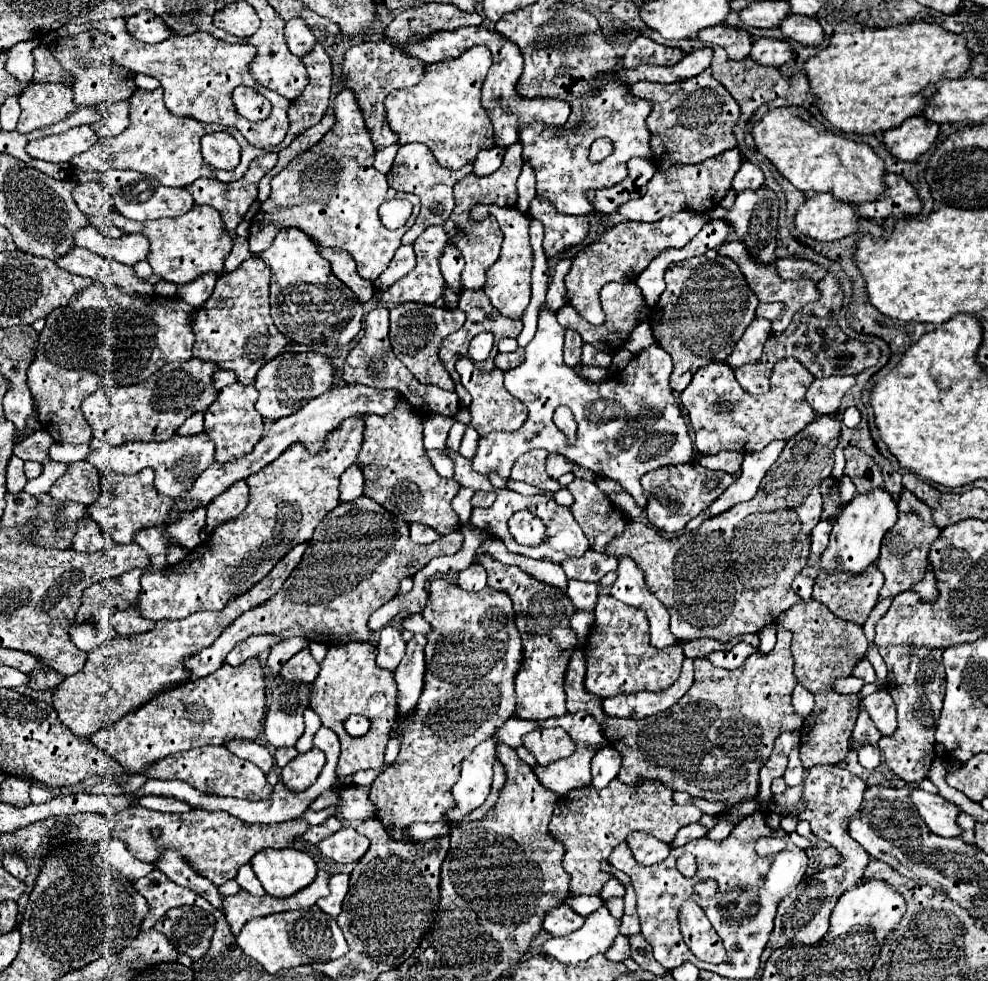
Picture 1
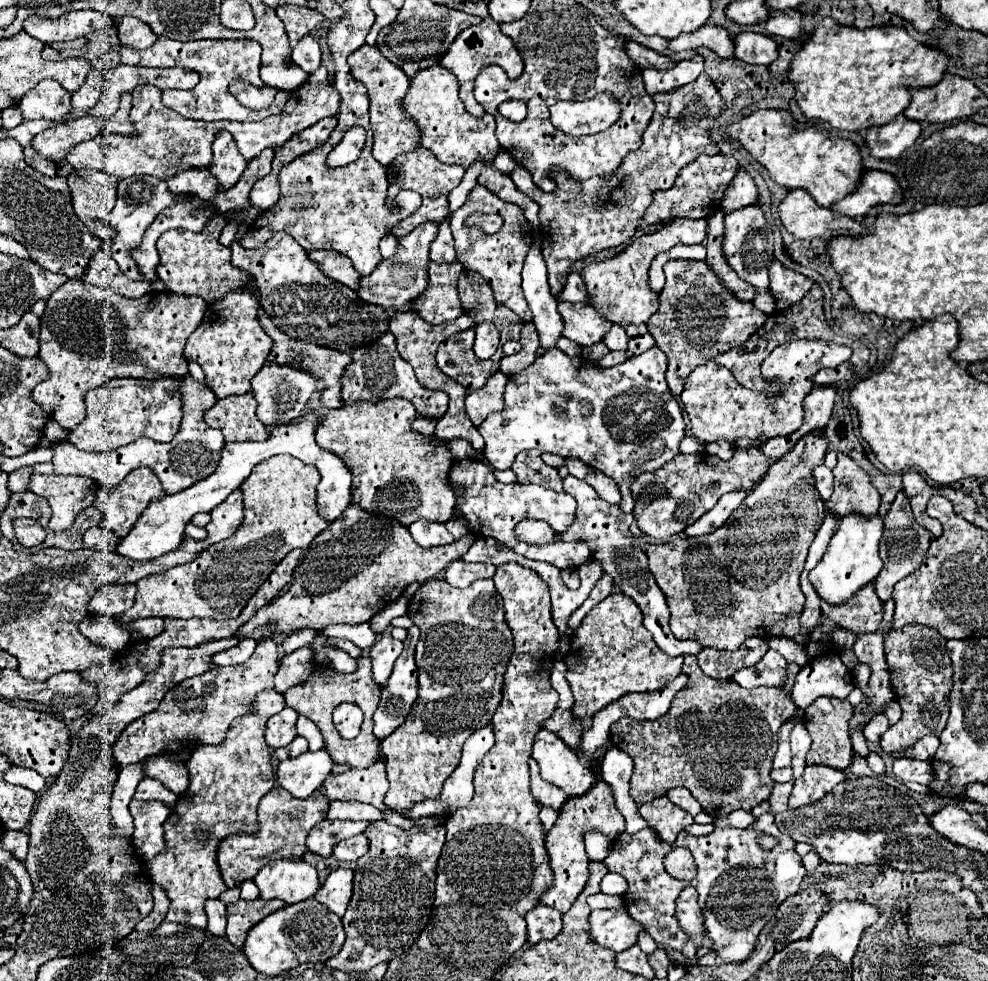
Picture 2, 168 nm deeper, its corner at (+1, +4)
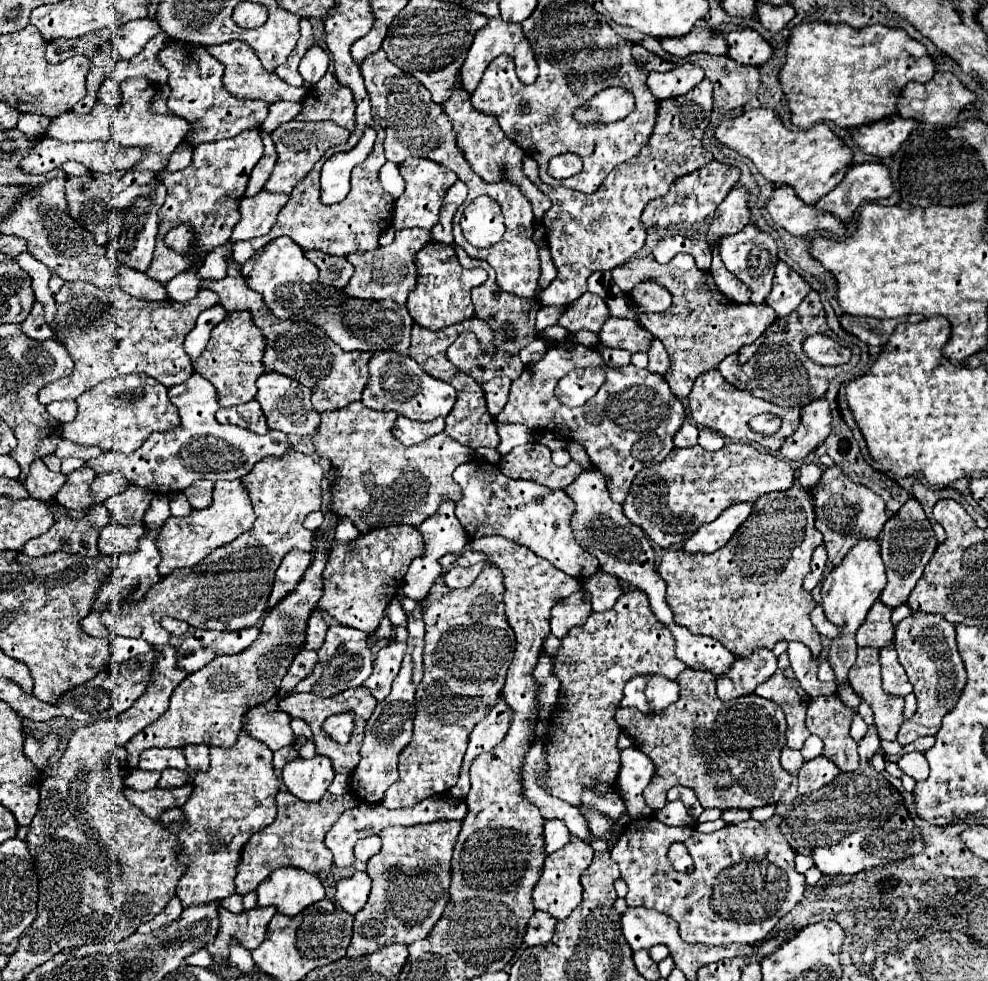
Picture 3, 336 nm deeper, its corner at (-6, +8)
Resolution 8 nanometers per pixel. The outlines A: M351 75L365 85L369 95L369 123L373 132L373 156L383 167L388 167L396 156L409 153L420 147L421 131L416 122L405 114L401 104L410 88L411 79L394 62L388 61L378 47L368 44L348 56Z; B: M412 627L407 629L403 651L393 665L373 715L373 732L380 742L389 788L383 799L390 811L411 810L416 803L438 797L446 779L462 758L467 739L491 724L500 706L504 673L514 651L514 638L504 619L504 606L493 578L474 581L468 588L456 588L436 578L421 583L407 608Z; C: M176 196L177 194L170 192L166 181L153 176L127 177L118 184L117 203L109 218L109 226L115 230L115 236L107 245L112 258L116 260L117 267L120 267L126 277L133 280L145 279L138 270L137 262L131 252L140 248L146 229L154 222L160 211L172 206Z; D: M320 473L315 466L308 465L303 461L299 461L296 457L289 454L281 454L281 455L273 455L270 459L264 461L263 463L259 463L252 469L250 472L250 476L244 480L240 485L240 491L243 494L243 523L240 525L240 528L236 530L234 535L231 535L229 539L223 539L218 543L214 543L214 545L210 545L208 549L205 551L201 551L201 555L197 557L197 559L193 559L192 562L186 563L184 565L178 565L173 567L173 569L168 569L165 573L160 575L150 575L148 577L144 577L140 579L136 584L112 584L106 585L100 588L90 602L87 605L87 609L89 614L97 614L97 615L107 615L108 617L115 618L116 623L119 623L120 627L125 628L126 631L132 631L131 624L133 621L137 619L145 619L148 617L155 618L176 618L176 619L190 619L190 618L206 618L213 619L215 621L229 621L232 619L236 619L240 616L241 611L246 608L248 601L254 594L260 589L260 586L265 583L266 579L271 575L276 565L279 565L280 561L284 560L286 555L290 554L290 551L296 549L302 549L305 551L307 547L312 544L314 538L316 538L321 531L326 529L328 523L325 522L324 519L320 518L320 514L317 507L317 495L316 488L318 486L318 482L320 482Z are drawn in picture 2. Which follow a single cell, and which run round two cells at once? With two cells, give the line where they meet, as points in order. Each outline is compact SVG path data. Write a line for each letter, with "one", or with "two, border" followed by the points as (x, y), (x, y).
A: one
B: two, border (413, 625), (419, 629), (419, 639), (414, 647), (416, 697), (407, 717), (381, 742)
C: one
D: two, border (136, 584), (132, 605), (115, 618)

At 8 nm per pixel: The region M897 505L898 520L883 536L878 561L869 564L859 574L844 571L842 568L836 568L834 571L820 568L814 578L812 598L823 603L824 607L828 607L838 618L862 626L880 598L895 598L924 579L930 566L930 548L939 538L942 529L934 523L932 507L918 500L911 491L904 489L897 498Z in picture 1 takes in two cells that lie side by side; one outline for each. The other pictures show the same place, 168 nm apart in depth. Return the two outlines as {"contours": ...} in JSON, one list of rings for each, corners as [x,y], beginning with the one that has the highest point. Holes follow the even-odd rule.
{"contours":[[[[904,489],[897,498],[897,505],[898,520],[883,536],[880,555],[876,561],[884,576],[884,583],[879,591],[880,598],[895,598],[924,579],[925,572],[930,566],[928,561],[930,548],[942,530],[934,523],[932,507],[918,500],[911,491]]],[[[876,562],[869,564],[864,571],[853,574],[852,571],[844,571],[836,568],[834,571],[819,569],[817,577],[814,578],[812,598],[814,601],[823,603],[838,618],[857,623],[862,626],[868,618],[869,612],[875,608],[880,601],[879,591],[884,583],[884,576],[877,567]]]]}

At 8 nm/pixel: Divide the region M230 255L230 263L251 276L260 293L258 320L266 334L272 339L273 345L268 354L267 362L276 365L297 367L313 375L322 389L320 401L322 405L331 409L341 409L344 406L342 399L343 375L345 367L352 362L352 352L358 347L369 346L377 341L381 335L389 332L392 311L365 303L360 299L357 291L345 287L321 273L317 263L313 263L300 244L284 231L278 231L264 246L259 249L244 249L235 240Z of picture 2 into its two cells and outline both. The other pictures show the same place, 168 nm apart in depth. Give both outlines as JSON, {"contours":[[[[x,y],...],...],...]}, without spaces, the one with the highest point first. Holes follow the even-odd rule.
{"contours":[[[[284,231],[275,233],[259,249],[244,249],[238,244],[237,239],[231,250],[230,263],[251,276],[251,281],[254,282],[260,293],[260,305],[263,307],[265,315],[268,315],[272,323],[280,328],[280,331],[284,331],[286,335],[293,337],[293,339],[331,347],[331,349],[343,353],[350,353],[358,347],[369,346],[369,344],[377,341],[381,335],[389,332],[392,311],[365,303],[363,299],[360,299],[357,291],[353,291],[350,287],[345,287],[321,273],[318,264],[313,263],[308,257],[308,252],[304,251],[300,244],[290,235],[285,234]]],[[[261,305],[258,307],[257,317],[261,327],[264,328],[265,333],[269,335],[273,342],[267,362],[281,366],[289,365],[291,367],[297,367],[297,369],[312,374],[322,389],[322,393],[320,393],[322,405],[327,410],[341,409],[345,404],[342,399],[343,375],[345,367],[348,367],[349,363],[353,360],[352,352],[343,353],[342,351],[331,349],[331,347],[323,347],[323,345],[293,339],[293,337],[286,335],[284,331],[280,331],[280,328],[276,327],[275,323],[272,323],[268,315],[265,315]]]]}

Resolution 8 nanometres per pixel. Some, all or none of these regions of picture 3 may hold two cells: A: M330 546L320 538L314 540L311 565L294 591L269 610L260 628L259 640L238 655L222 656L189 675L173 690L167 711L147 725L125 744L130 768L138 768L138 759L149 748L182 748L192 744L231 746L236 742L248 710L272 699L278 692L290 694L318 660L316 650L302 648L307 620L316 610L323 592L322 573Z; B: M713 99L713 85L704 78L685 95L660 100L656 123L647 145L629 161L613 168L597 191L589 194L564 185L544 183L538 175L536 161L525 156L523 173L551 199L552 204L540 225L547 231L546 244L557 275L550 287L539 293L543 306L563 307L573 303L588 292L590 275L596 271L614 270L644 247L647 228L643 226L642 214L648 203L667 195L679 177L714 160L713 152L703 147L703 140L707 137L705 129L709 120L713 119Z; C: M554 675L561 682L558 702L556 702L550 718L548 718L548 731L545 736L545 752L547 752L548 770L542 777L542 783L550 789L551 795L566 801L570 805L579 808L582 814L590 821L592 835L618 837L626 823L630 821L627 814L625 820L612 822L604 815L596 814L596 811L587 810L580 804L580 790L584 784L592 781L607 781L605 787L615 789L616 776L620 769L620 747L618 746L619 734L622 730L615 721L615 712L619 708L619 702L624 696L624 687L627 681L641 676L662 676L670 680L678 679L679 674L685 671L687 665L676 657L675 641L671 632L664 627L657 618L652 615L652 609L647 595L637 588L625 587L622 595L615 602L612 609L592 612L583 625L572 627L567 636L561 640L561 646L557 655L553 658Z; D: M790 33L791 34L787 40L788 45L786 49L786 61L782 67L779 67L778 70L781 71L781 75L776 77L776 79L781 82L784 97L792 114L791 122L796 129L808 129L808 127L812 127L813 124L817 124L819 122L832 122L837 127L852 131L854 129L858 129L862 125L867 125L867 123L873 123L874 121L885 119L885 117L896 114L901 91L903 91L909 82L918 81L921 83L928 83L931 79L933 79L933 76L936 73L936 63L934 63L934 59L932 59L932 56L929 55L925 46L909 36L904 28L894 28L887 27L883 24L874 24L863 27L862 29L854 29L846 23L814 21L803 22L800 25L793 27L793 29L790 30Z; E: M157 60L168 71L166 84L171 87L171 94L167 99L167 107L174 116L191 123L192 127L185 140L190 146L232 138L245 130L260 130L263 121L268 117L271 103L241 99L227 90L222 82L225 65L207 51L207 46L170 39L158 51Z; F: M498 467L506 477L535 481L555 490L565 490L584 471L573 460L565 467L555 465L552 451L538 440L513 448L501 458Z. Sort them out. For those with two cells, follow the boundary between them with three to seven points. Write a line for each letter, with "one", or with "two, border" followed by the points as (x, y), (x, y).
A: two, border (301, 647), (286, 668), (279, 683), (280, 689)
B: one
C: one
D: one
E: one
F: one

